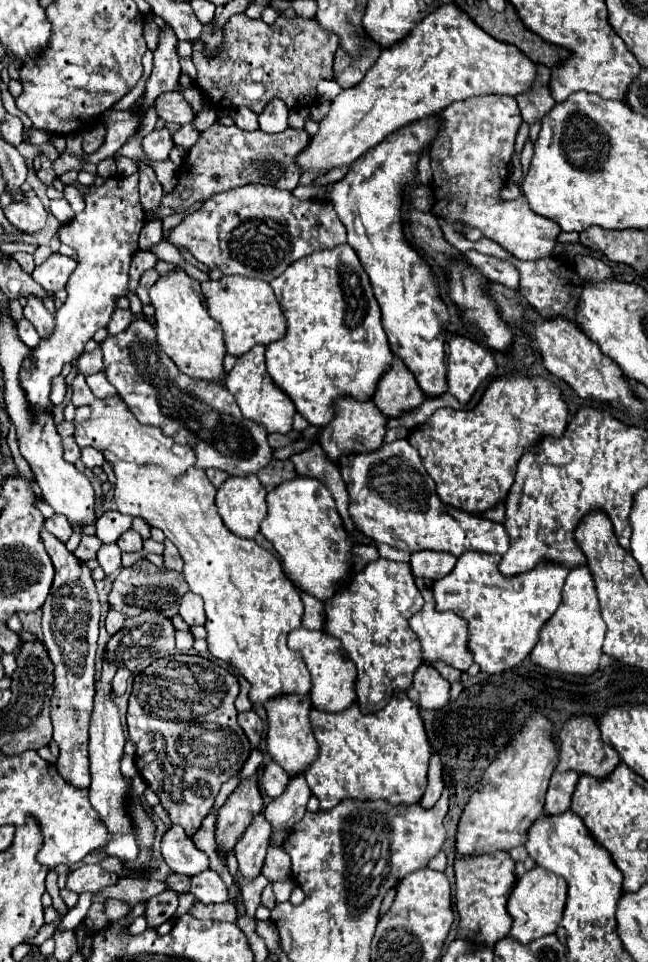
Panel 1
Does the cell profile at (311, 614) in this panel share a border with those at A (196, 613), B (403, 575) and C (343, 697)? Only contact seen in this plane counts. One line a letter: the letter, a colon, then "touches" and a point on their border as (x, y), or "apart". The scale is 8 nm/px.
A: apart
B: touches (325, 615)
C: touches (311, 628)

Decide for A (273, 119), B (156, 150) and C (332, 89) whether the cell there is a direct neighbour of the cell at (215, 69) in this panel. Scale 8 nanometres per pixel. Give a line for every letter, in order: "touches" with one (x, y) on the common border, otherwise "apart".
A: touches (272, 99)
B: apart
C: touches (317, 85)

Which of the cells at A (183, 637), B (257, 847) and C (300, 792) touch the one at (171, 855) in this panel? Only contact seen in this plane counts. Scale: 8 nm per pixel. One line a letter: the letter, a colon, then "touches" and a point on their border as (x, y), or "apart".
A: apart
B: apart
C: apart

